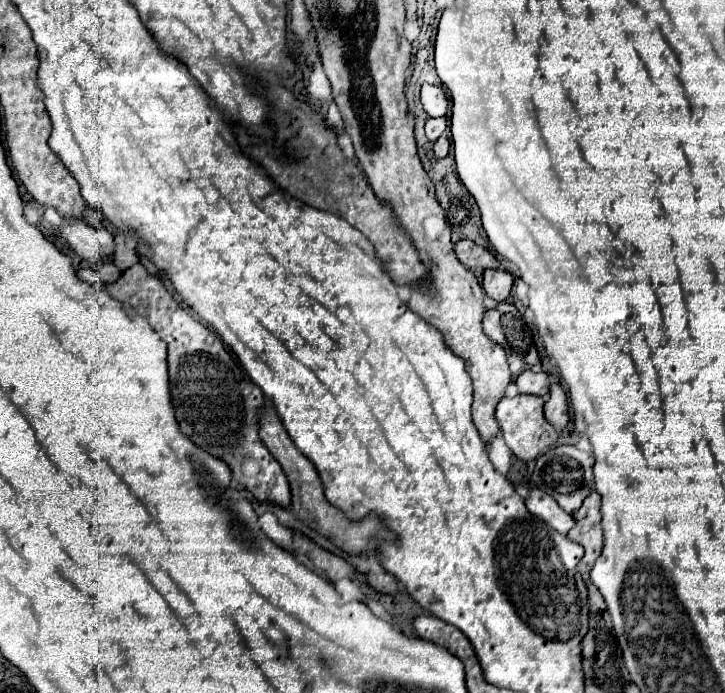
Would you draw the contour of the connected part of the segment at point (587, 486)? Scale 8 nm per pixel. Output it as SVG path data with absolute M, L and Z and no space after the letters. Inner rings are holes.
M560 445L560 447L554 447L554 449L542 453L536 459L536 467L530 475L530 483L534 483L538 489L542 489L550 497L554 497L556 503L564 511L574 513L574 511L580 509L582 501L590 495L592 481L594 481L592 465L594 465L594 459L592 459L590 453L584 453L584 451L570 447L570 445Z

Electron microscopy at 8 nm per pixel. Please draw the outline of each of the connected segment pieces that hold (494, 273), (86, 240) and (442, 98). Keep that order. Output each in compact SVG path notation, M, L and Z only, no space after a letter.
M486 259L486 263L482 263L482 267L486 269L482 275L482 287L484 287L486 295L492 297L494 301L504 301L510 295L510 287L512 287L514 277L508 271L488 269L488 259Z
M64 219L60 235L84 259L98 263L114 251L114 237L106 229L96 229L82 219Z
M430 83L422 85L422 105L430 117L444 117L448 113L448 99L442 87Z

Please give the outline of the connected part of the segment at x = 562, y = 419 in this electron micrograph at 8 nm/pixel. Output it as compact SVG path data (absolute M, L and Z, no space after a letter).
M552 383L552 385L550 385L548 401L544 403L544 417L546 417L548 423L552 423L558 431L562 431L562 429L566 427L566 423L570 421L566 391L560 387L560 383Z

